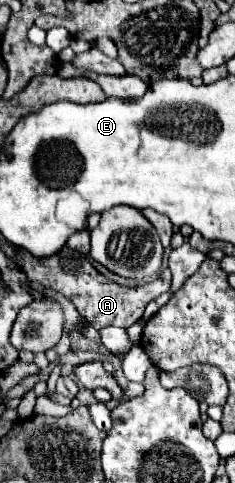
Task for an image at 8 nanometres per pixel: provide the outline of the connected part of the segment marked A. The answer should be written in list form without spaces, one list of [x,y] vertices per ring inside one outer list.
[[[62,248],[58,254],[54,254],[50,258],[34,258],[30,252],[20,250],[18,264],[24,268],[30,282],[38,282],[42,286],[54,288],[54,290],[62,292],[64,296],[68,296],[74,302],[74,306],[78,308],[80,316],[88,324],[92,324],[96,330],[106,328],[106,326],[122,326],[122,328],[132,326],[134,322],[138,322],[142,318],[148,302],[156,300],[160,294],[170,290],[170,282],[162,280],[162,278],[156,278],[156,280],[136,286],[136,288],[120,286],[120,284],[108,280],[106,276],[102,276],[88,262],[88,258],[84,258],[78,252],[72,252],[68,248]]]

